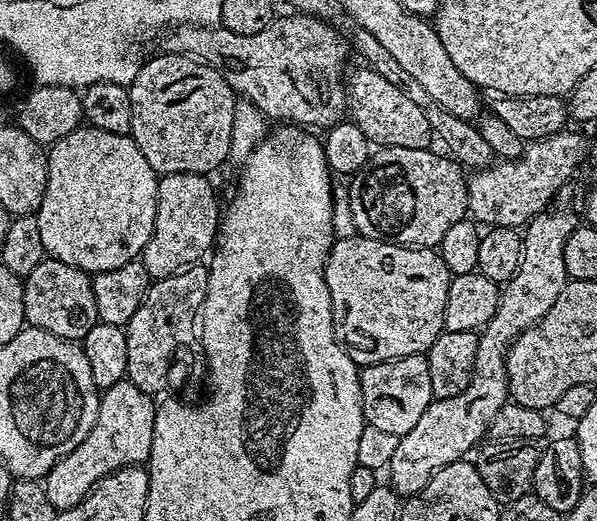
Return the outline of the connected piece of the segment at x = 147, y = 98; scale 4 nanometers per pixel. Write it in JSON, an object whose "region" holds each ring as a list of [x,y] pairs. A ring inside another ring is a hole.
{"region":[[[158,54],[140,67],[137,78],[129,85],[133,106],[133,126],[131,139],[145,154],[145,162],[153,166],[156,174],[185,174],[197,172],[211,174],[214,168],[228,163],[231,155],[231,135],[233,134],[233,110],[237,103],[234,90],[213,66],[202,64],[191,56]]]}

